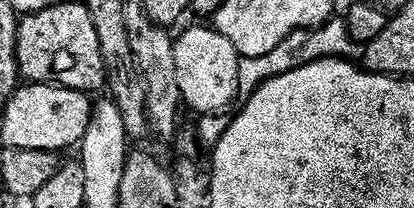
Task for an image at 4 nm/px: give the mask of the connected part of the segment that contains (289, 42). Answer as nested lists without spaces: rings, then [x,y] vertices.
[[[331,18],[318,28],[301,28],[292,34],[288,34],[288,38],[284,38],[284,42],[280,42],[280,46],[276,46],[276,50],[268,50],[268,54],[260,54],[260,58],[244,56],[239,59],[239,97],[243,101],[250,100],[252,94],[261,84],[276,78],[280,74],[288,74],[292,70],[300,70],[300,66],[308,66],[312,62],[320,62],[321,60],[354,58],[359,55],[359,52],[359,45],[354,43],[352,34],[348,34],[345,19]]]

